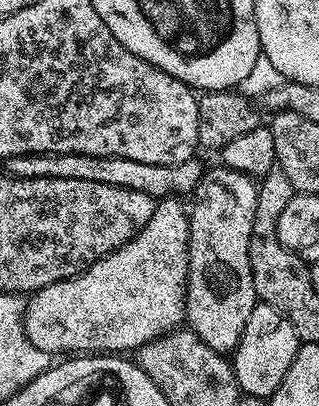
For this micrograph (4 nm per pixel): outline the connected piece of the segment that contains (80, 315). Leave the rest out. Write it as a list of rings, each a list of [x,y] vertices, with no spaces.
[[[170,195],[157,201],[155,211],[144,227],[123,247],[88,265],[78,277],[68,277],[37,290],[25,303],[25,334],[50,355],[82,351],[104,351],[117,355],[121,349],[135,351],[166,334],[185,321],[185,284],[189,278],[189,215],[184,200]]]

